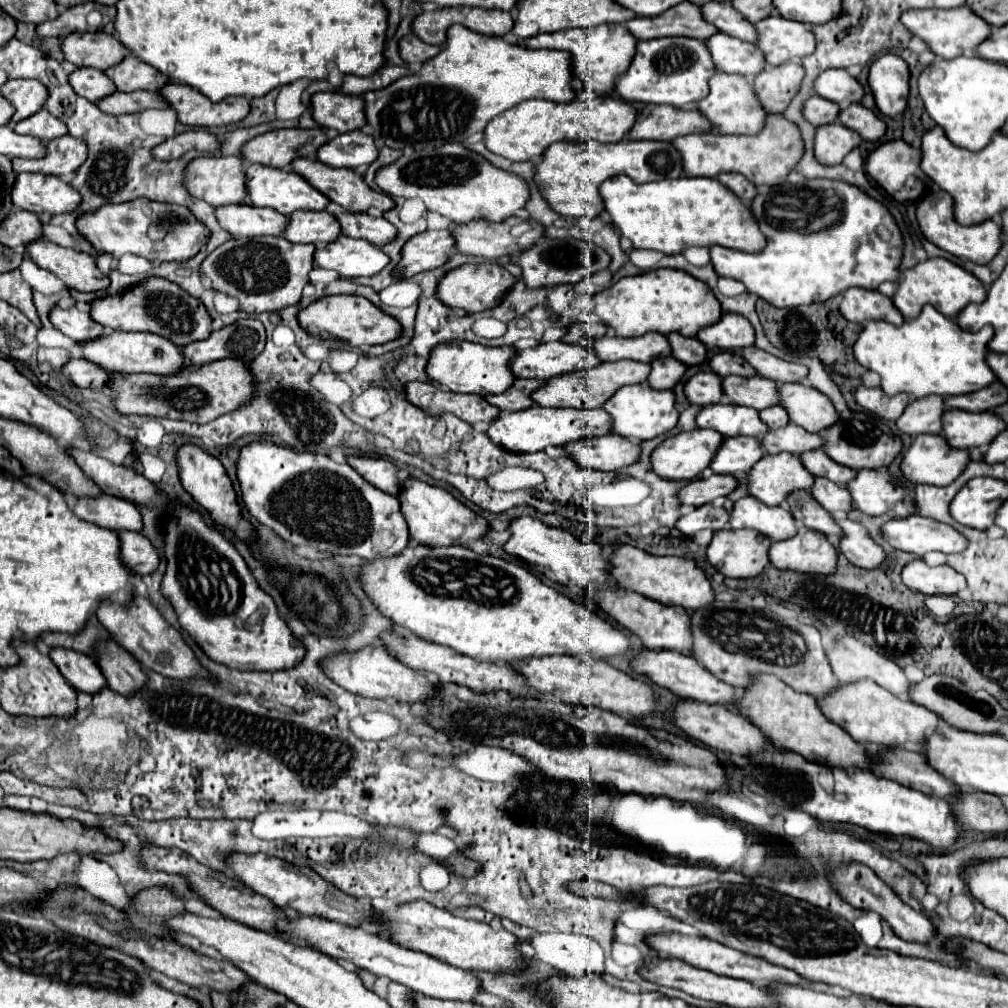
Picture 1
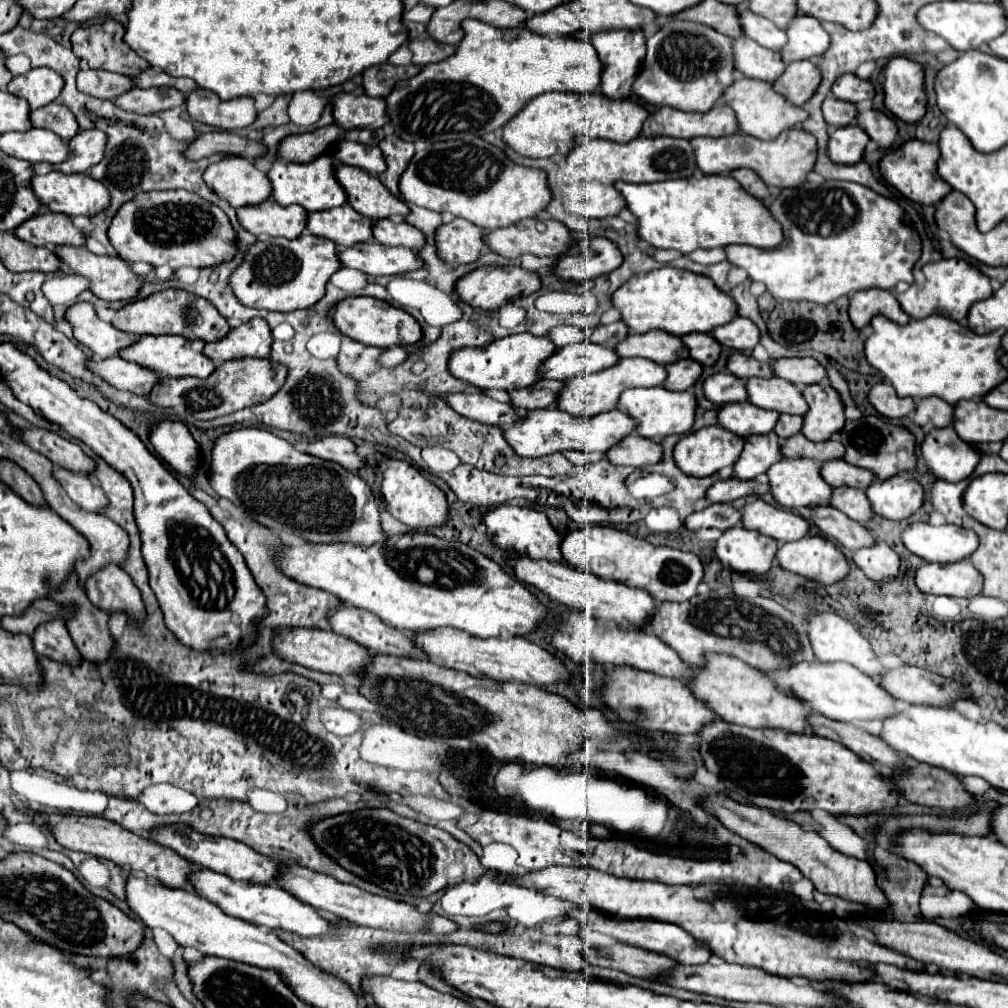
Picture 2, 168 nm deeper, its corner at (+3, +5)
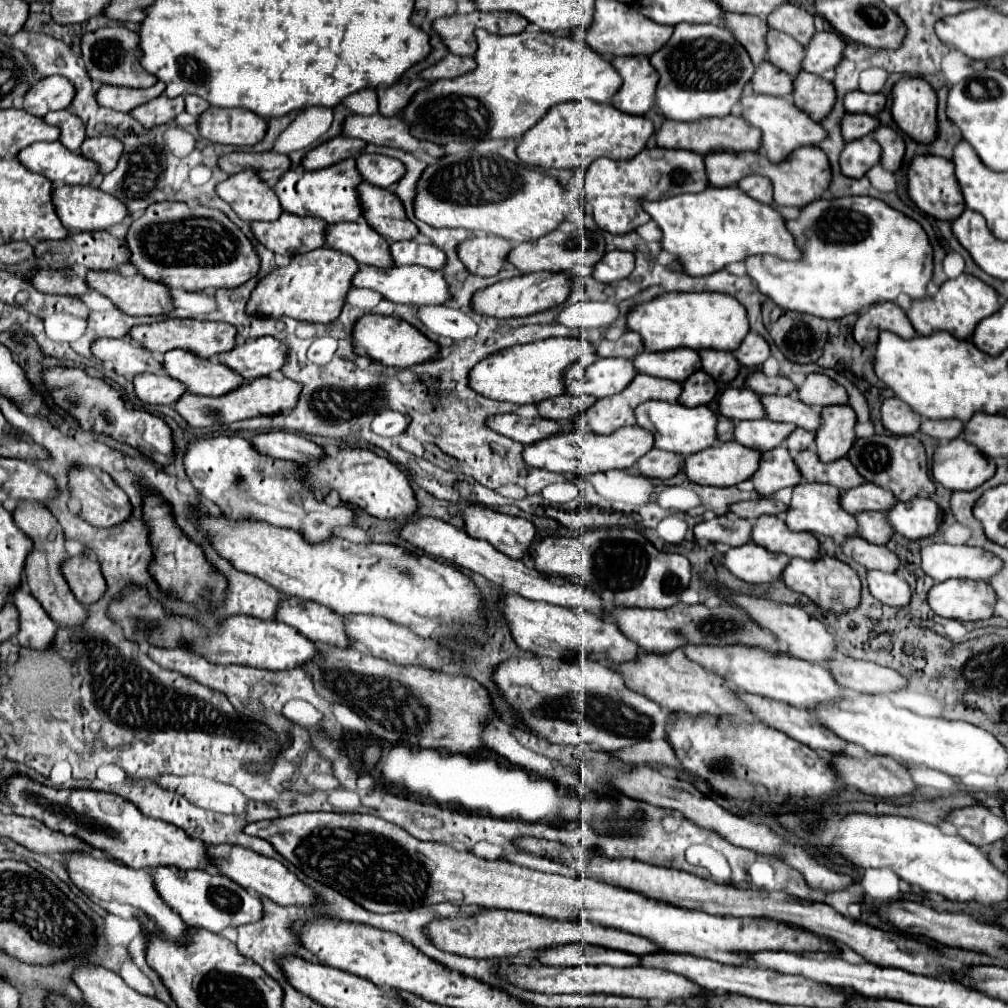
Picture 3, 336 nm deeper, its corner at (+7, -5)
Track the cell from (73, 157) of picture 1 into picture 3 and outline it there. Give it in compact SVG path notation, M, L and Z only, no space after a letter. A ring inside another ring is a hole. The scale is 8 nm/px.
M93 137L93 139L85 139L79 155L91 159L97 167L99 173L109 173L113 171L113 167L117 165L117 159L121 157L121 141L113 139L113 137Z

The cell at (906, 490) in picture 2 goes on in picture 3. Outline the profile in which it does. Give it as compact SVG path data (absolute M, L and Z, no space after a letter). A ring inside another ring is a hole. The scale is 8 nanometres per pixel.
M913 497L909 501L897 501L889 511L885 511L895 533L907 539L921 539L929 537L937 531L941 523L939 507L929 497Z

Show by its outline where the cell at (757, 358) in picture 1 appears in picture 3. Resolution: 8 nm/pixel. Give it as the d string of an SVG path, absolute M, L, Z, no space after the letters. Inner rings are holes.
M809 373L805 377L805 381L799 387L795 387L795 393L805 405L811 405L811 407L827 407L827 405L835 405L835 403L841 403L841 405L847 403L845 389L821 373Z

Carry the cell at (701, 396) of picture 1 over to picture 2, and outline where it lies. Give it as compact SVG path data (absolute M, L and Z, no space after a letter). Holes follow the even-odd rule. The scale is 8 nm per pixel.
M717 373L717 375L709 377L703 383L703 391L705 391L705 397L717 405L747 401L745 381L731 373Z

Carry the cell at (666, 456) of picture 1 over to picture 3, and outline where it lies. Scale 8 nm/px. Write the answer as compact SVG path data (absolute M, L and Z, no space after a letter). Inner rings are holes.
M735 441L717 443L713 447L689 455L685 459L683 471L693 483L731 487L753 475L759 457L761 457L759 451L741 447Z

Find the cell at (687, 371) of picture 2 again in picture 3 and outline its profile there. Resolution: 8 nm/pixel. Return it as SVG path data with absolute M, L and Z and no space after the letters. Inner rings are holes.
M695 371L693 375L689 375L689 379L685 379L681 383L681 387L683 387L683 391L677 401L685 407L707 405L717 393L715 381L705 371Z

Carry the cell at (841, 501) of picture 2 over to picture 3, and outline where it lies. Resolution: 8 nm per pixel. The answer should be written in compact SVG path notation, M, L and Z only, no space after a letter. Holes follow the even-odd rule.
M861 511L853 515L859 525L859 537L867 539L869 543L875 545L885 545L889 537L893 535L893 527L885 523L885 515L877 511Z

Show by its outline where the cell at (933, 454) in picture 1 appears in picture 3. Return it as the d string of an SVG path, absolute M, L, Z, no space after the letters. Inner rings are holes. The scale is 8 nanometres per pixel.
M957 437L933 453L933 477L951 491L969 491L983 485L995 473L995 461Z

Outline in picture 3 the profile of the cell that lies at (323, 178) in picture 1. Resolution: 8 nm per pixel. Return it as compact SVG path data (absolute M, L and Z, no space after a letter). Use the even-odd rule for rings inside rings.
M363 181L359 183L357 193L365 221L379 235L393 241L401 241L401 239L413 239L419 233L415 223L407 219L401 201L389 189L381 189Z

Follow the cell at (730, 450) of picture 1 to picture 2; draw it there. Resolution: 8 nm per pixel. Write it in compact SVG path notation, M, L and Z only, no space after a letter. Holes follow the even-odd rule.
M777 433L767 435L753 435L747 437L745 449L739 461L733 465L735 477L739 479L755 479L761 473L767 473L769 465L781 461L781 443Z

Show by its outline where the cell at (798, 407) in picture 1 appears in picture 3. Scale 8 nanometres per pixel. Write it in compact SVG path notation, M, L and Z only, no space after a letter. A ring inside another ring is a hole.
M829 405L821 407L821 425L815 431L817 455L821 461L829 463L843 457L853 445L855 431L855 411L849 405Z

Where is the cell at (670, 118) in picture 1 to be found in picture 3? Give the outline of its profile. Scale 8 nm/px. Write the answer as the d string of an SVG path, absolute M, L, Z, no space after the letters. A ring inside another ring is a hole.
M725 115L725 117L713 117L713 119L701 119L699 123L691 123L693 127L699 125L697 131L693 131L691 125L675 125L675 129L667 131L667 125L675 125L667 121L657 133L655 133L655 143L657 147L667 147L667 149L689 149L695 153L711 153L711 151L755 151L757 149L757 135L755 127L749 127L739 115Z

